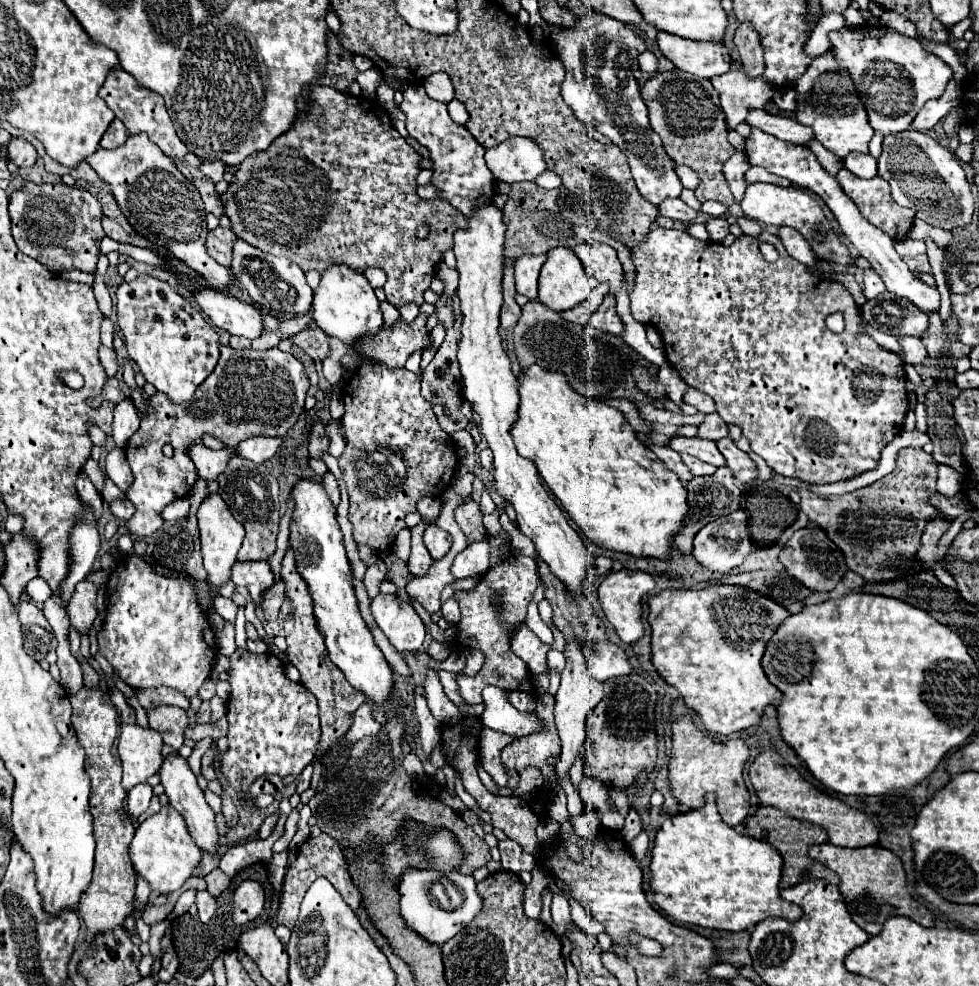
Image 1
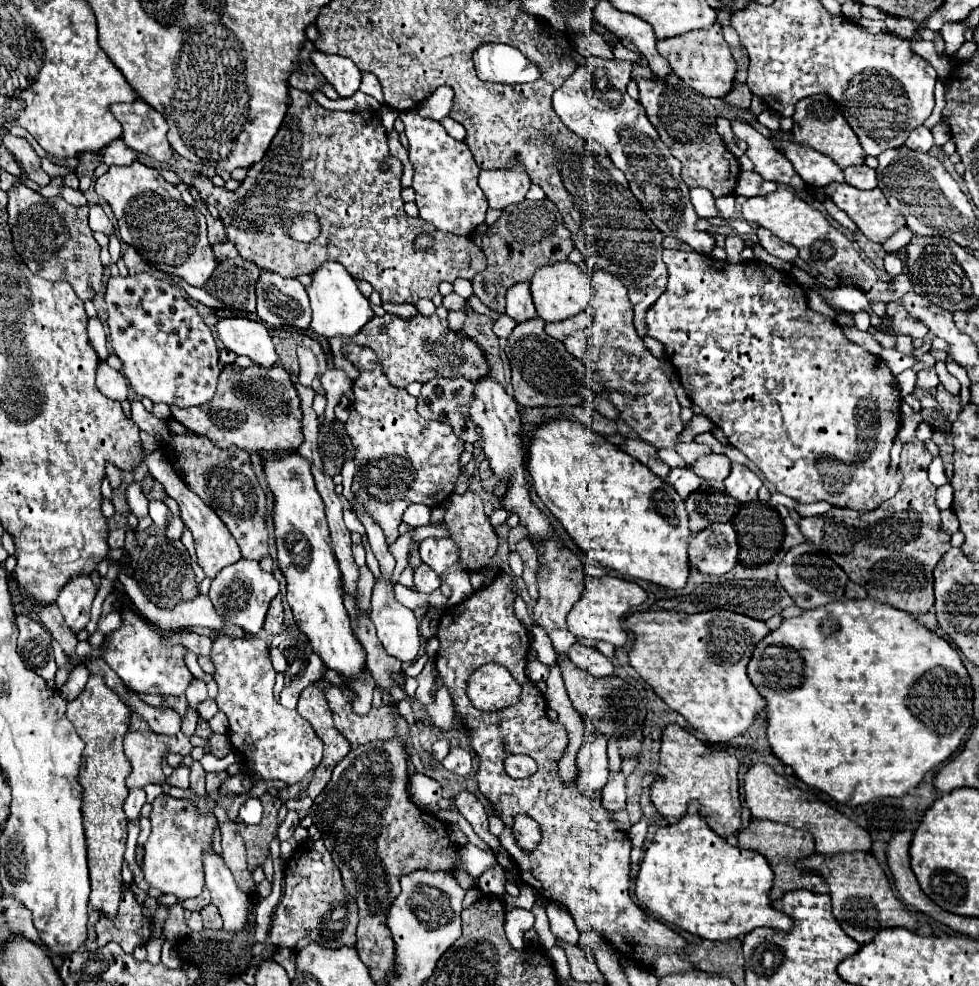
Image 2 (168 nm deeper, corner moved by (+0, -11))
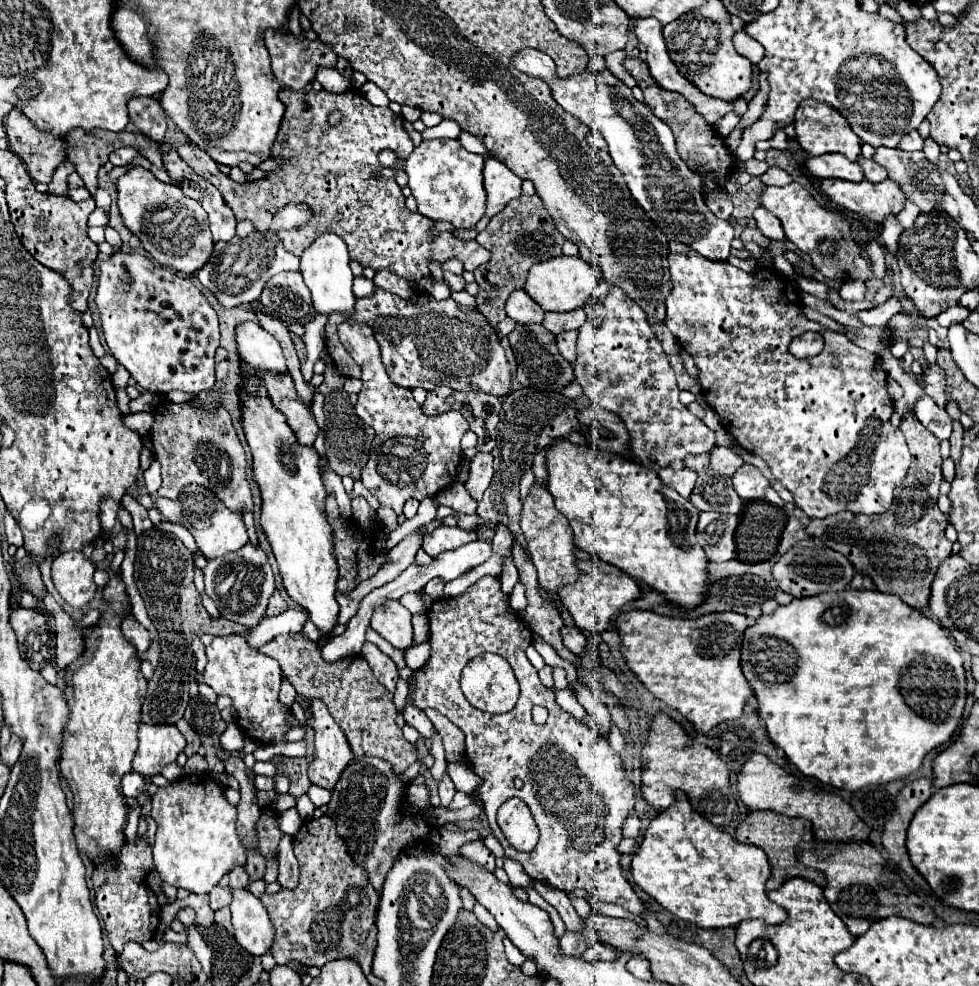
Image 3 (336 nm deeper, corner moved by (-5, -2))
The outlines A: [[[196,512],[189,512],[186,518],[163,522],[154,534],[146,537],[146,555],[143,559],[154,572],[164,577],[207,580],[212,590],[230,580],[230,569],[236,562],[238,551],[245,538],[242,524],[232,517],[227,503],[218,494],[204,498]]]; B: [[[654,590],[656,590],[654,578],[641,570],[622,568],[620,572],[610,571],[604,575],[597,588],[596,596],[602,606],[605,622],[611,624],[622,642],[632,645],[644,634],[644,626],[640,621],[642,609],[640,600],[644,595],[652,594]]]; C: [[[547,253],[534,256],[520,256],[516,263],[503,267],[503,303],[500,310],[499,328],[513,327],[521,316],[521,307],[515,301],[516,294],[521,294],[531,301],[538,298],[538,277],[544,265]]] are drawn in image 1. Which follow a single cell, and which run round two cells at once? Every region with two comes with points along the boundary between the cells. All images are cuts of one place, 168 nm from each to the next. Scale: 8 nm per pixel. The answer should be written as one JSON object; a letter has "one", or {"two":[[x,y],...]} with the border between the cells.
{"A":{"two":[[197,514],[200,553],[207,579]]},"B":"one","C":{"two":[[513,264],[513,283],[516,293]]}}

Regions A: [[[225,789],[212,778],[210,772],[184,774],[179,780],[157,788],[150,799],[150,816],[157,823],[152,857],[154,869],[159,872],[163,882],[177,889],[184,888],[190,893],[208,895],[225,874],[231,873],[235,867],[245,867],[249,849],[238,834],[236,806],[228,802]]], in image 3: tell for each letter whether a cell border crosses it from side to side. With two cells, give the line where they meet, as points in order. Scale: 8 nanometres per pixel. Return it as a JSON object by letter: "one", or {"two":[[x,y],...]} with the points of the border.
{"A":"one"}

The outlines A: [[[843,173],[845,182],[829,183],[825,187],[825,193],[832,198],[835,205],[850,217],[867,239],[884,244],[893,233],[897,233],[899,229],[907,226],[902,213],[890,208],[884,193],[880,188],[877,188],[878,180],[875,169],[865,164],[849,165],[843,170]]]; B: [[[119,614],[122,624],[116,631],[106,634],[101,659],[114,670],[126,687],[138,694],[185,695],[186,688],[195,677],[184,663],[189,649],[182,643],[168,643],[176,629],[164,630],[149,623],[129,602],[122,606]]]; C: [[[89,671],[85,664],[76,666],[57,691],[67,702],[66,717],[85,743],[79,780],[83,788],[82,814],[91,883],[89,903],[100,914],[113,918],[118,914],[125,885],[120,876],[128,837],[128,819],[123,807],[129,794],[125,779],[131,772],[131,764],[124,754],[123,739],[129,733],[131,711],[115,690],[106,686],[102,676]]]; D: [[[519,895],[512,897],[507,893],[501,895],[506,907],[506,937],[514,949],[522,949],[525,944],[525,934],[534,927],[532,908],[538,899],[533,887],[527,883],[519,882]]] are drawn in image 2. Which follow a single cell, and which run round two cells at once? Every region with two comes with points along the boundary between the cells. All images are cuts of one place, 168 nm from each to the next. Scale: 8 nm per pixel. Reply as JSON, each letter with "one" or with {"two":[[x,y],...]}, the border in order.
{"A":{"two":[[844,182],[862,189],[876,188]]},"B":"one","C":{"two":[[91,674],[84,685],[85,687],[67,702]]},"D":{"two":[[506,911],[514,906],[521,906],[531,911]]}}

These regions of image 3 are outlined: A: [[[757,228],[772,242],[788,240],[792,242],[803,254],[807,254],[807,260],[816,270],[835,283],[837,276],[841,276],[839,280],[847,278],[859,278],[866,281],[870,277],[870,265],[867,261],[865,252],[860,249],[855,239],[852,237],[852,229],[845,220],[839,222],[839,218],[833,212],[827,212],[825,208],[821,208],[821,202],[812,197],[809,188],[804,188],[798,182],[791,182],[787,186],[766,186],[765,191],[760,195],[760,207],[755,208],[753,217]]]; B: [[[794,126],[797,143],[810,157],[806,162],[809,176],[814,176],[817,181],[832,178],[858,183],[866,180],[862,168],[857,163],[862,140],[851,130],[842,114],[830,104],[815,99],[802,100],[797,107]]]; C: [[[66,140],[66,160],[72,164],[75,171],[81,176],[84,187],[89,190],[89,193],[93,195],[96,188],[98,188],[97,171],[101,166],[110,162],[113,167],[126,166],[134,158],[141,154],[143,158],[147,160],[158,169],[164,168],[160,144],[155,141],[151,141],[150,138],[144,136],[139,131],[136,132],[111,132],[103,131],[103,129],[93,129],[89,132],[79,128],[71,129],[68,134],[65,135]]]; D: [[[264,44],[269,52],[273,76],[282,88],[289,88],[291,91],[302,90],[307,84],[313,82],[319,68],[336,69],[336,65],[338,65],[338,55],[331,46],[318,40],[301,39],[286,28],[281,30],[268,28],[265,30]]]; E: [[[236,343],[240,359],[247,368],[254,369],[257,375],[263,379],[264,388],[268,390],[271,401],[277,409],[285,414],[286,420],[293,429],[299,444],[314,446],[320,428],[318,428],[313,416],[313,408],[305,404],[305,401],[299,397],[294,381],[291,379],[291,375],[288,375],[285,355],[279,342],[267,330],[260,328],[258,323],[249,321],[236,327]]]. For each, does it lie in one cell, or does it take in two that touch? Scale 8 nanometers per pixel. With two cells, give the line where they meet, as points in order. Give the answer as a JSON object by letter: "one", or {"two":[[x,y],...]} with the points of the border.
{"A":{"two":[[760,207],[764,207],[779,221],[786,239]]},"B":{"two":[[810,157],[837,152],[856,161]]},"C":{"two":[[138,153],[131,147],[119,147],[108,157],[109,161]]},"D":"one","E":{"two":[[256,371],[270,371],[273,374],[287,375]]}}

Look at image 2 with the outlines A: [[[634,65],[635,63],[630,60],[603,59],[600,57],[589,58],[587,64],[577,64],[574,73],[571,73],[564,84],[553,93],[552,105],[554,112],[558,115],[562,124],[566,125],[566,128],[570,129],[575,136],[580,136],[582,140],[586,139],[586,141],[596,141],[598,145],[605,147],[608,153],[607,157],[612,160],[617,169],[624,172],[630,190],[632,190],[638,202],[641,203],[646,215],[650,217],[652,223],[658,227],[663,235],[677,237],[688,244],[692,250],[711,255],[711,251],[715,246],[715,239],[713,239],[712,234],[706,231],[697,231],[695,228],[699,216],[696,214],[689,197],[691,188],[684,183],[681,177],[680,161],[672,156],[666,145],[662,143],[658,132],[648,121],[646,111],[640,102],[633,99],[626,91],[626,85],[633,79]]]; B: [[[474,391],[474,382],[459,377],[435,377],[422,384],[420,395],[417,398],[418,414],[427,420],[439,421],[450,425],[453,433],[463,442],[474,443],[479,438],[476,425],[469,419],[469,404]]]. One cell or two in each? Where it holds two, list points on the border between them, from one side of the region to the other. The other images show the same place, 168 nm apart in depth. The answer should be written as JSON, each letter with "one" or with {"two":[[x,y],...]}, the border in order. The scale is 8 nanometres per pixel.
{"A":"one","B":"one"}

